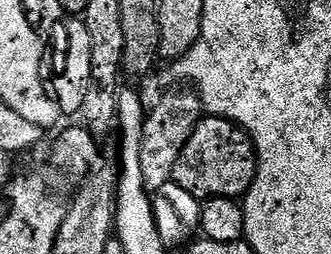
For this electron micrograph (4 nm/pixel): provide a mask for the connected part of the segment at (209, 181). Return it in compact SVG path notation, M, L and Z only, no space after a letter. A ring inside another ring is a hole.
M215 117L201 118L194 133L190 133L190 141L186 141L182 153L178 153L172 170L172 182L182 185L186 193L201 201L239 200L248 192L255 176L256 147L248 132L239 123Z

